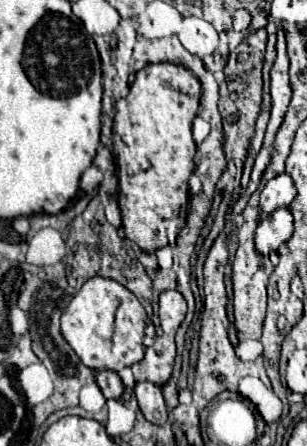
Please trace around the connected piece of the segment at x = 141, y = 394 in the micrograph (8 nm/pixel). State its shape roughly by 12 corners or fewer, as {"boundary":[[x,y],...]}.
{"boundary":[[138,382],[134,394],[144,418],[164,426],[168,410],[162,390]]}

